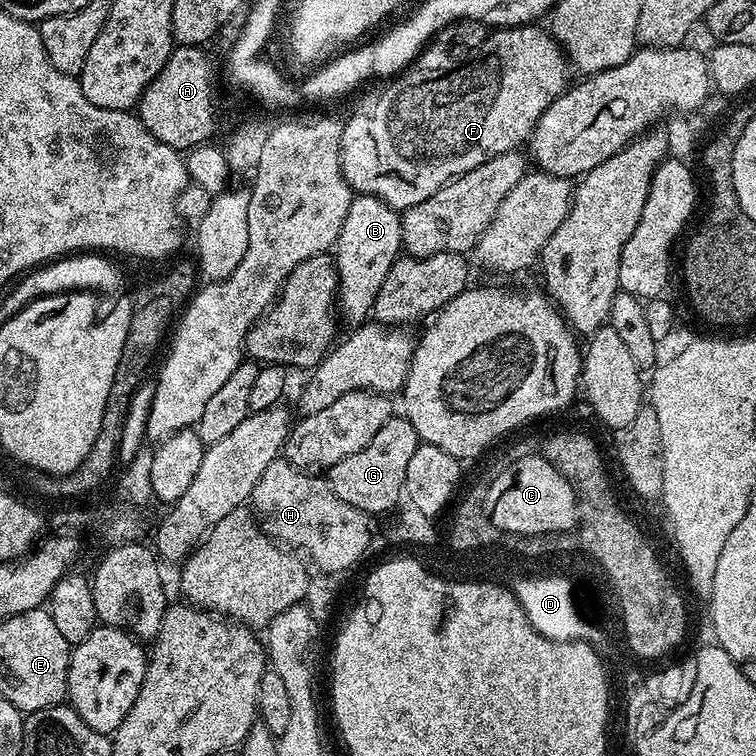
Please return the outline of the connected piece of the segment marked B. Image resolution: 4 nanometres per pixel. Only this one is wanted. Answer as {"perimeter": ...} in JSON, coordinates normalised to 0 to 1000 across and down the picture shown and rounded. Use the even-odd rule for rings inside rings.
{"perimeter":[[[467,258],[463,278],[458,278],[458,294],[452,294],[452,304],[442,324],[442,348],[447,372],[447,413],[455,417],[460,431],[475,431],[488,422],[495,399],[500,394],[500,384],[505,384],[505,373],[511,373],[511,362],[516,362],[516,352],[532,333],[529,321],[529,287],[525,276],[517,275],[499,259]]]}

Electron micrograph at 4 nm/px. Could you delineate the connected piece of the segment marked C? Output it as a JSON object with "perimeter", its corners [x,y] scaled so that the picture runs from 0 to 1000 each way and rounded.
{"perimeter":[[[708,601],[688,603],[679,611],[672,636],[663,643],[656,663],[649,663],[644,679],[653,696],[683,709],[751,705],[765,692],[765,663],[754,636],[722,604]]]}

